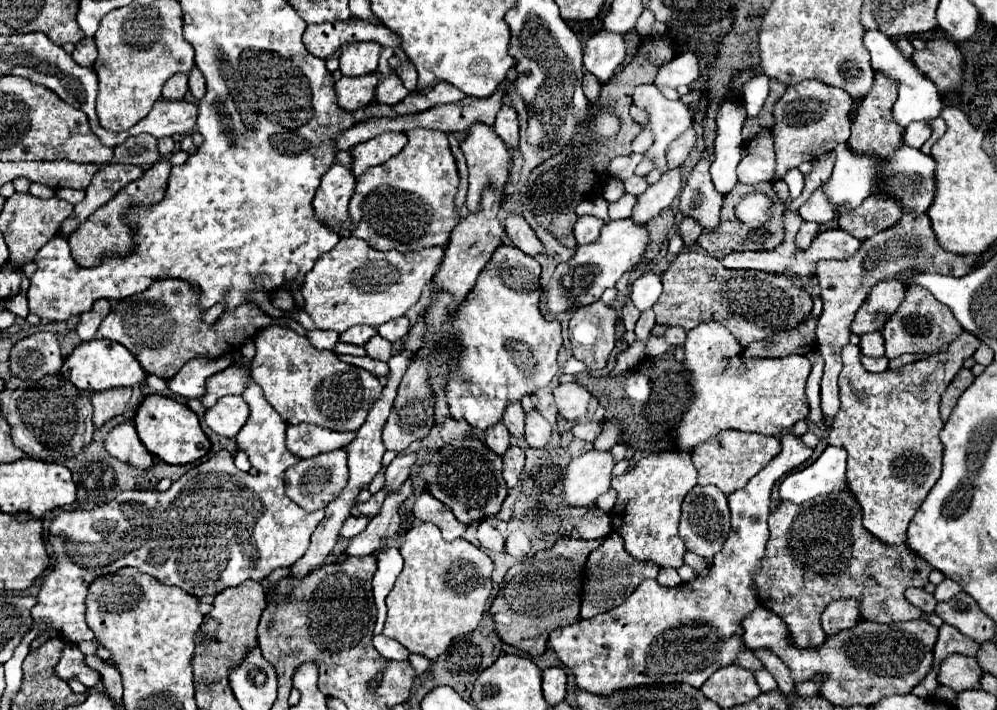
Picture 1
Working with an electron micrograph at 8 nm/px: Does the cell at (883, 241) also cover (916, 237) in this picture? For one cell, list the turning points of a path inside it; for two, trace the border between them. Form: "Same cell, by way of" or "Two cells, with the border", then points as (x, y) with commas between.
Same cell, by way of (881, 242), (883, 247)

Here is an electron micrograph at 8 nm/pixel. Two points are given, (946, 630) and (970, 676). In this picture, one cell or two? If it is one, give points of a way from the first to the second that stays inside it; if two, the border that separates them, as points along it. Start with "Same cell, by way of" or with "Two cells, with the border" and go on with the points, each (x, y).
Two cells, with the border (937, 672), (939, 671), (941, 663), (945, 661), (946, 658), (949, 658), (952, 654), (961, 654), (967, 657), (976, 657)

